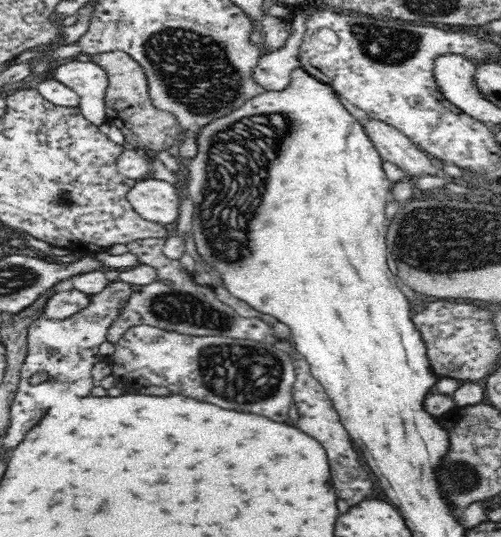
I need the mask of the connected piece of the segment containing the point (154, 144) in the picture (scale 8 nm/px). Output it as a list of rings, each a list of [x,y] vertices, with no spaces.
[[[119,51],[91,55],[87,59],[89,62],[97,64],[107,74],[108,87],[103,95],[106,111],[105,122],[117,127],[123,133],[126,147],[138,150],[147,156],[157,155],[157,153],[173,147],[175,141],[179,139],[180,127],[171,114],[153,107],[143,68],[128,54]]]

